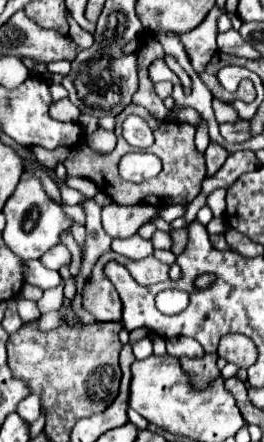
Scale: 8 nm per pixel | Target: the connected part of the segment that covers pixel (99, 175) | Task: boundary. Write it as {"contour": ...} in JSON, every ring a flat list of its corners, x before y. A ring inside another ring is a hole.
{"contour":[[129,104,119,115,116,116,116,136,118,136,118,146,110,152,110,154,98,154,87,145,75,147,70,156,64,160,64,166,68,170,68,174,72,176,82,176,92,180,106,196,110,196,114,202,118,204,158,204,158,208,166,208,172,204,182,204,188,206,198,194,200,194,200,184,206,176,206,166,204,166,204,156,196,150,194,146,194,134,196,130,190,124,166,124,166,122,158,122,154,120,148,111,135,104],[144,113,148,126,154,132,154,144,148,148,148,152,156,154,162,160,162,172,142,184,132,184,122,180,122,176,118,174,118,162,124,154,134,152,132,146,128,146,128,142,122,138,122,125,127,115]]}

